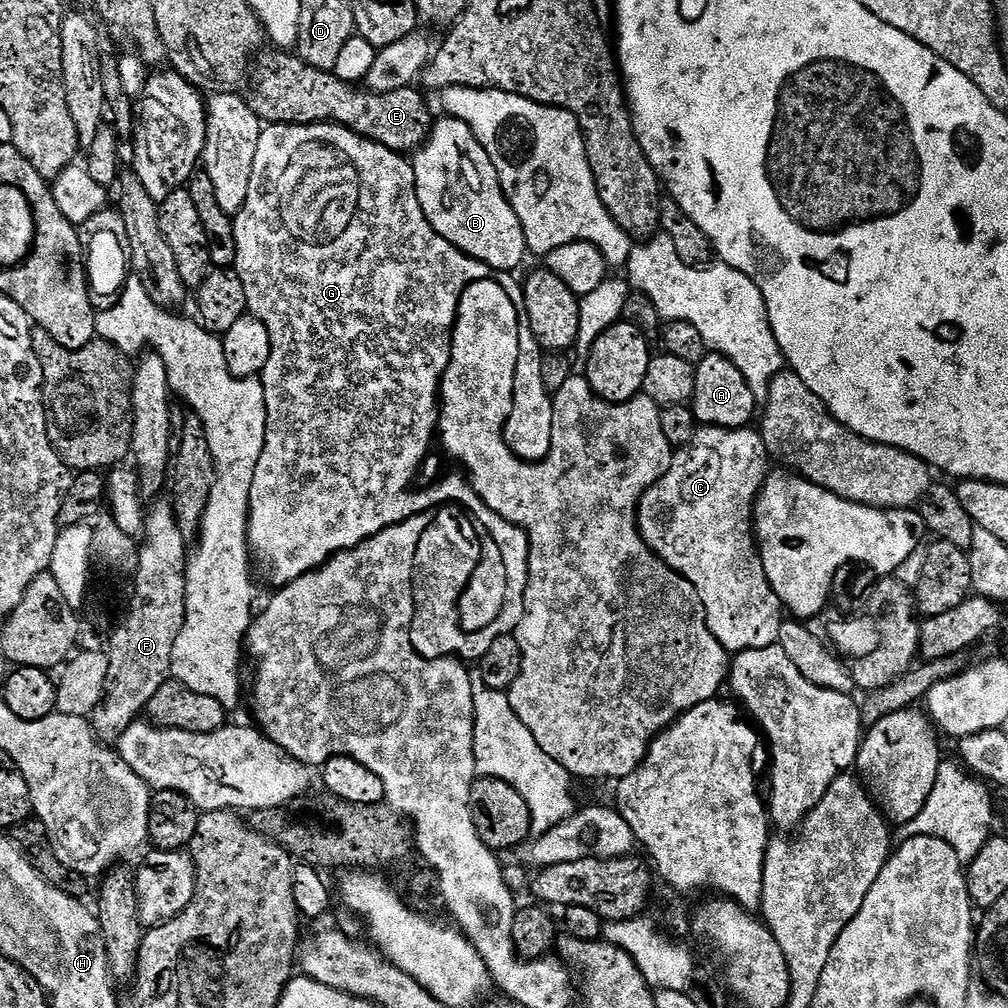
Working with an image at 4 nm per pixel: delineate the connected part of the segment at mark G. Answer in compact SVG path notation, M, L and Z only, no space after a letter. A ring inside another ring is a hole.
M317 123L317 124L268 124L263 129L258 138L258 151L254 153L254 174L250 174L250 191L246 194L246 202L242 206L242 210L237 212L234 217L234 238L236 239L236 263L234 270L242 278L242 286L246 286L246 298L248 299L248 312L255 316L256 319L261 320L268 328L270 334L270 362L266 362L262 373L264 381L264 397L266 398L266 438L262 446L262 454L258 458L258 466L254 466L254 482L250 486L250 506L248 507L248 546L251 555L264 568L269 568L272 571L272 580L276 586L283 586L294 582L298 578L302 578L308 572L314 572L317 568L321 568L329 560L330 557L338 555L339 552L350 550L354 546L358 546L362 542L366 542L374 534L378 534L382 530L386 530L390 526L400 524L404 520L411 521L412 511L422 500L421 493L414 490L408 492L408 487L416 480L416 471L420 468L420 463L428 456L428 451L432 448L432 440L437 439L438 425L440 423L440 406L441 401L438 399L440 395L440 381L443 377L444 371L448 369L448 363L452 360L452 328L456 325L456 315L458 314L458 306L460 305L462 295L466 290L473 285L475 281L490 281L494 279L500 285L501 289L505 291L505 295L509 295L510 310L516 315L523 315L525 310L524 290L523 285L516 280L513 273L497 272L495 273L492 268L486 266L485 263L478 262L476 259L470 258L466 253L459 252L450 242L446 242L446 238L442 238L430 226L430 222L426 218L426 214L422 214L422 206L418 202L418 194L416 193L416 183L414 182L414 170L411 163L401 153L392 152L380 144L376 144L372 140L365 140L358 133L352 132L346 127L341 127L336 123ZM276 144L284 144L284 153L281 156L276 156ZM306 148L312 152L312 156L306 156ZM288 164L306 164L304 170L314 170L314 178L310 178L308 188L310 190L318 190L322 182L332 182L330 178L334 176L334 180L340 178L340 170L342 174L354 174L356 178L356 202L354 202L354 210L352 216L346 224L286 224L284 214L282 214L282 174L284 170L288 170Z

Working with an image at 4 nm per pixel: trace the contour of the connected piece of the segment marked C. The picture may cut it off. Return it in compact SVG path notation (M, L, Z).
M700 426L697 427L696 433L686 447L675 449L672 464L666 470L666 474L650 490L646 490L646 494L640 500L638 513L640 537L652 547L653 552L664 563L669 564L679 576L686 578L686 582L690 582L694 586L694 590L698 590L698 598L702 598L702 606L704 607L710 630L714 634L714 638L718 638L718 642L722 642L722 646L730 654L745 652L751 648L771 648L780 639L780 626L782 623L780 612L782 613L782 605L778 594L774 594L774 590L766 578L766 570L762 566L762 558L760 557L754 535L756 498L760 495L760 487L764 485L764 478L770 471L768 463L770 463L770 457L764 445L764 438L759 431L753 430L751 427L709 428Z

